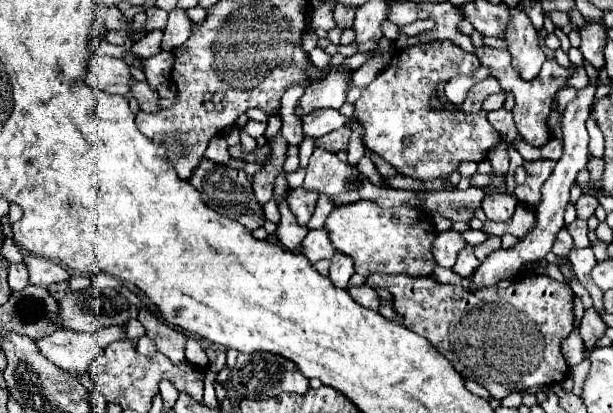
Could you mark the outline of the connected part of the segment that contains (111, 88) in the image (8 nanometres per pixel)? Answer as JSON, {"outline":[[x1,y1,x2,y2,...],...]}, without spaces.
{"outline":[[94,55,88,61,86,83,100,89,100,91,126,95,130,79,132,79,132,75,130,75,130,69,128,69,124,59]]}

